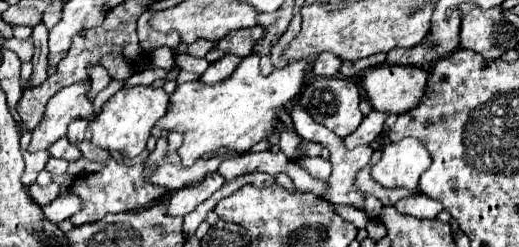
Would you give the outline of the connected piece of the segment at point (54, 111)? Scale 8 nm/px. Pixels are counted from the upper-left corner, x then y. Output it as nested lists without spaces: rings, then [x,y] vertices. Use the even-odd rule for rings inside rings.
[[[71,85],[61,89],[55,97],[49,99],[43,121],[33,129],[33,139],[27,147],[29,153],[49,151],[49,147],[65,137],[71,121],[93,119],[95,111],[87,99],[89,85]]]

